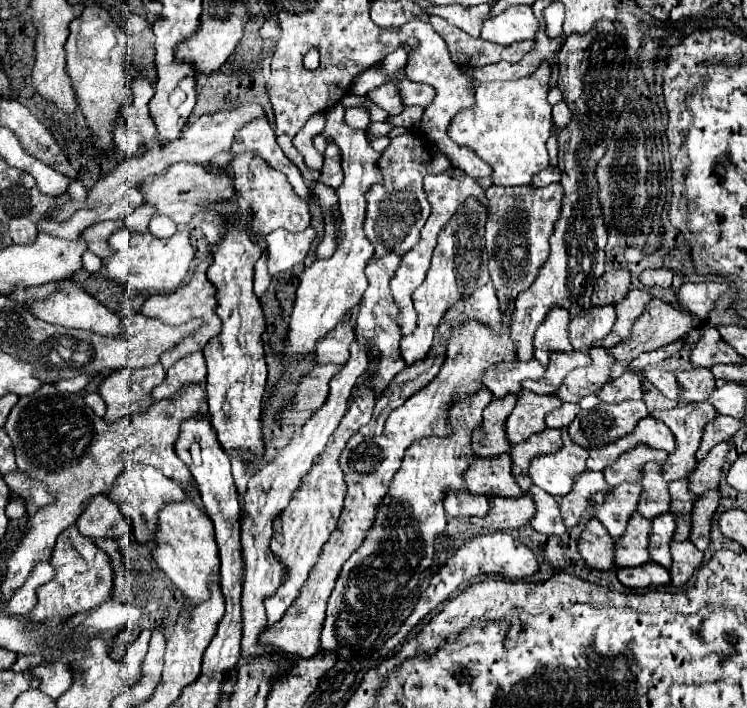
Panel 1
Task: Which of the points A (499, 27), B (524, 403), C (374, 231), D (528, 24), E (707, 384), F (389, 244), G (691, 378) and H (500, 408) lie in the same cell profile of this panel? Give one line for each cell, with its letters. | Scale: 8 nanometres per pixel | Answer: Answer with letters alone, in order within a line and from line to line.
A D
B
C F
E G
H

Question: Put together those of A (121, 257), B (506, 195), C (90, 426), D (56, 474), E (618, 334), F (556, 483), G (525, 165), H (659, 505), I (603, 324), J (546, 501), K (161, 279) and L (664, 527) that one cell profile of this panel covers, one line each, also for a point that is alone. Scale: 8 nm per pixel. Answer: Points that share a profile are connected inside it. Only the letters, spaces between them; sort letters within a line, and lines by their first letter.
A K
B
C D
E
F
G
H
I
J
L

